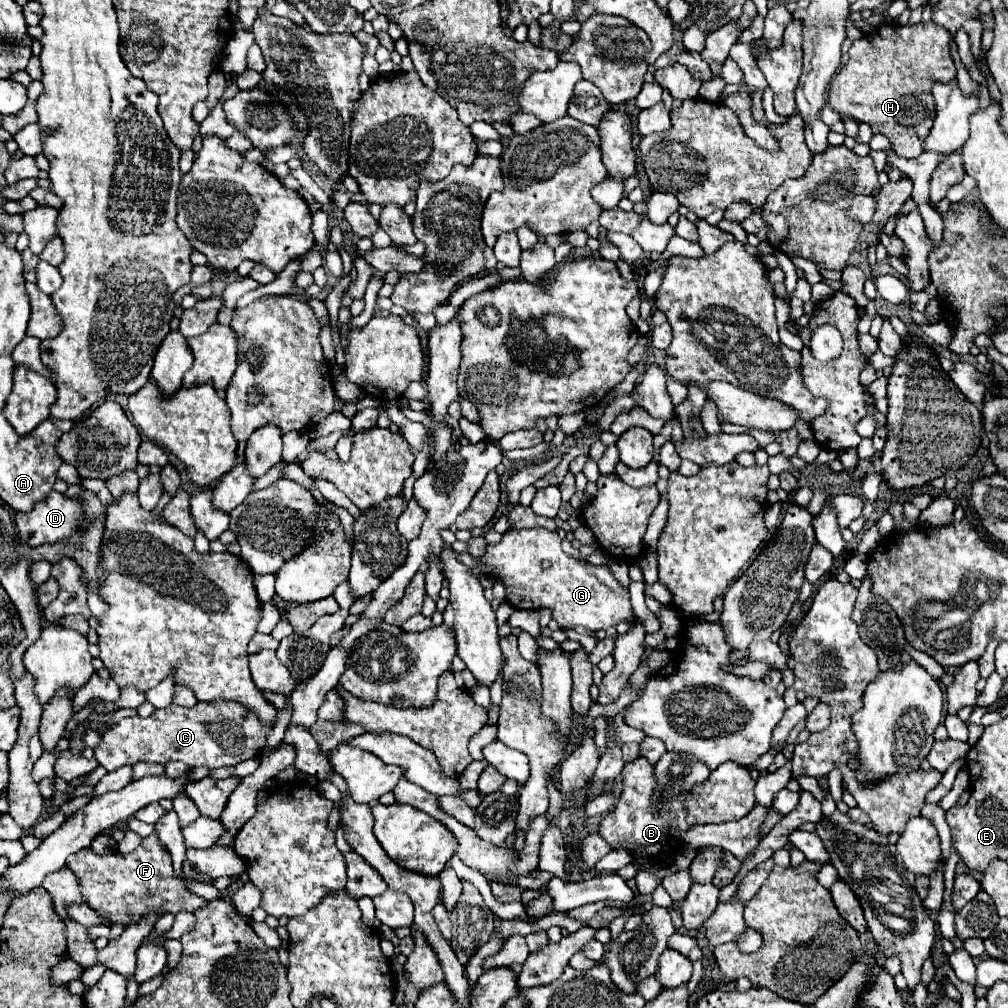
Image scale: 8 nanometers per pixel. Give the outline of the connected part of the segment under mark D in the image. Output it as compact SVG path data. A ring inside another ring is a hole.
M52 492L30 512L18 512L14 520L20 530L20 538L34 548L44 542L60 542L70 538L82 518L84 504L72 502L72 498L66 498L60 492Z

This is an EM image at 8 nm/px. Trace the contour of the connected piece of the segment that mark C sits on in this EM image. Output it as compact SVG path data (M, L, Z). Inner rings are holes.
M234 700L198 702L192 708L170 704L168 708L156 710L152 716L130 716L122 718L114 728L106 730L100 744L94 750L94 758L108 770L114 772L122 766L136 762L166 764L180 760L192 768L218 768L236 766L248 758L258 758L266 746L270 726L262 726L256 712Z

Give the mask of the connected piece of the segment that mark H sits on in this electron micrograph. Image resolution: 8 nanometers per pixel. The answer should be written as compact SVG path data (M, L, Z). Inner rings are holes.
M896 22L882 24L878 28L872 28L866 32L860 40L854 40L848 54L850 60L840 68L840 72L832 80L832 94L828 90L828 104L840 112L842 116L856 118L858 122L866 122L872 132L884 134L890 138L892 148L898 156L902 158L918 158L924 152L924 138L928 130L932 128L934 116L936 116L936 106L932 98L932 84L938 82L948 82L956 76L956 66L952 62L950 46L948 42L952 40L952 34L944 28L940 28L934 22L922 22L922 24L906 24L900 26Z

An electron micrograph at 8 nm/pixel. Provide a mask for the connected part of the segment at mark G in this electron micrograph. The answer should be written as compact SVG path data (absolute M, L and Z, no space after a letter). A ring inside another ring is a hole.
M546 528L508 530L498 544L490 544L486 548L486 556L480 560L496 568L496 578L504 582L508 590L508 602L514 608L552 608L552 616L562 630L584 626L592 632L598 632L620 622L636 620L628 588L624 588L612 576L608 566L592 566L566 556L562 552L558 534Z

